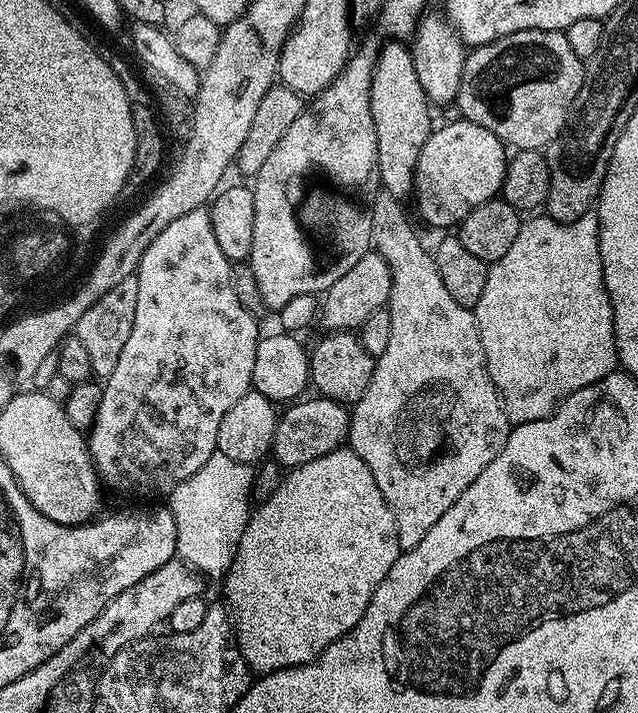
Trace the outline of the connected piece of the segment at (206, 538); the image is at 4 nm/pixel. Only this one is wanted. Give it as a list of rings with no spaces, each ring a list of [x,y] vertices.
[[[216,451],[206,458],[206,466],[198,474],[190,474],[186,482],[173,488],[170,507],[178,530],[176,556],[205,577],[223,577],[234,562],[238,542],[248,525],[248,499],[254,496],[253,465],[234,462]]]

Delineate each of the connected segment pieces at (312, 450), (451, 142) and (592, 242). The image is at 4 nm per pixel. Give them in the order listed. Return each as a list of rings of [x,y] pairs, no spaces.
[[[317,395],[316,400],[300,398],[289,403],[288,408],[279,413],[271,455],[276,464],[291,470],[301,468],[306,462],[314,462],[314,458],[322,458],[322,454],[330,454],[335,448],[347,441],[350,425],[350,412],[345,405],[327,400]]]
[[[463,118],[453,124],[444,124],[431,133],[422,146],[416,167],[414,197],[420,216],[432,228],[455,229],[482,202],[501,195],[510,159],[503,140],[498,139],[486,126],[478,126]]]
[[[591,211],[582,214],[582,218],[578,218],[574,222],[563,224],[557,220],[551,220],[547,214],[536,215],[528,218],[533,218],[533,220],[525,219],[521,223],[518,238],[514,238],[510,250],[506,250],[506,254],[502,254],[502,258],[498,258],[489,267],[486,287],[482,290],[482,298],[478,298],[474,309],[478,334],[482,338],[482,350],[486,354],[488,373],[494,382],[494,386],[500,392],[500,400],[503,402],[509,421],[513,425],[534,422],[552,415],[567,396],[590,386],[594,382],[598,382],[602,378],[606,378],[612,372],[617,371],[618,368],[616,335],[614,334],[614,310],[610,302],[610,294],[606,290],[602,254],[600,253],[600,239],[598,238],[599,218],[596,217],[595,211]]]

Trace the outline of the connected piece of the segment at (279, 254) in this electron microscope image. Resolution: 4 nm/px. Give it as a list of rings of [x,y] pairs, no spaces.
[[[368,40],[361,48],[359,45],[349,55],[348,62],[338,74],[338,78],[334,78],[334,82],[330,82],[330,86],[326,86],[326,90],[322,90],[319,96],[309,103],[312,105],[309,108],[307,105],[301,111],[300,116],[294,118],[290,130],[286,130],[286,134],[282,134],[278,146],[274,146],[274,150],[270,150],[270,158],[266,158],[266,162],[262,162],[262,170],[258,170],[258,174],[254,177],[254,183],[251,185],[254,194],[254,242],[252,243],[250,263],[264,299],[265,309],[278,310],[282,306],[286,306],[286,302],[290,302],[290,298],[298,298],[298,294],[327,292],[330,286],[334,286],[334,282],[338,282],[338,278],[342,278],[346,274],[346,270],[350,270],[350,266],[354,266],[354,262],[358,262],[358,258],[362,258],[362,254],[366,254],[372,248],[370,209],[377,192],[381,191],[382,185],[378,170],[378,136],[375,134],[375,120],[371,117],[371,80],[381,45],[380,40]]]

